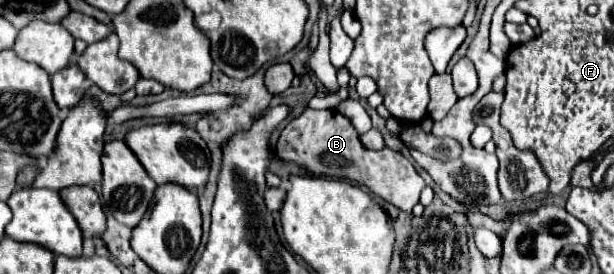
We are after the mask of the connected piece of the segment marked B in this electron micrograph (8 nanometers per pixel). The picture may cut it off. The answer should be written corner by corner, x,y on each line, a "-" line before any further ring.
305,108
303,114
291,120
281,132
275,144
275,154
281,162
297,164
313,176
345,178
355,184
363,184
373,194
377,194
379,198
397,206
403,212
413,210
413,206
419,202
421,190
425,188
423,178
417,174
413,164
405,156
389,148
383,148
379,152
367,150
359,142
359,134
353,128
353,124
343,114
333,110

